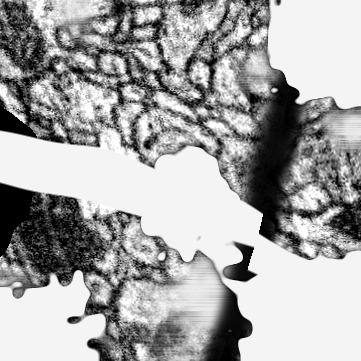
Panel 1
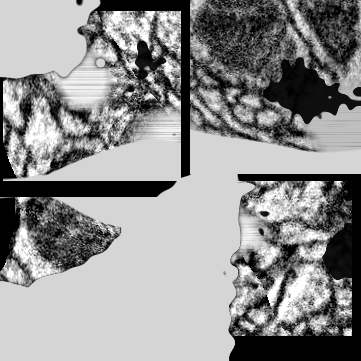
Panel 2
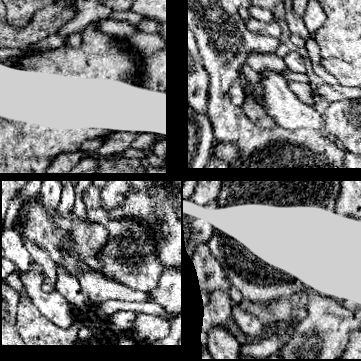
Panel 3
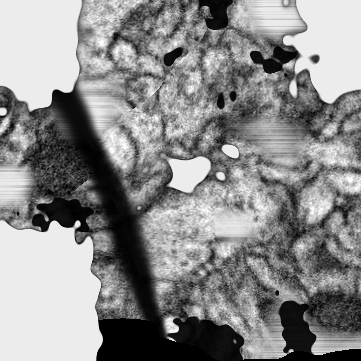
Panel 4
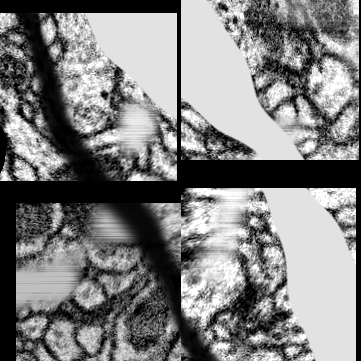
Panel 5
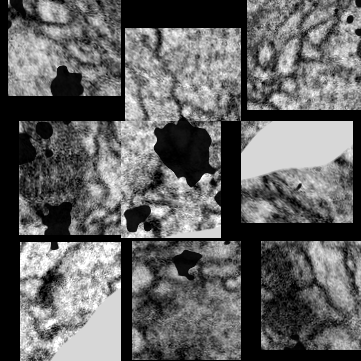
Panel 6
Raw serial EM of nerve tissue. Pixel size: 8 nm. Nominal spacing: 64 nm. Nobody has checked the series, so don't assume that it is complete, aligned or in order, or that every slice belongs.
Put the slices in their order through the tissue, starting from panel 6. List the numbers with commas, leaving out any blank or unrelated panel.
6, 1, 4, 3, 5, 2

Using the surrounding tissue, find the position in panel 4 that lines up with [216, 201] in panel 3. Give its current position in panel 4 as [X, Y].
[30, 142]

